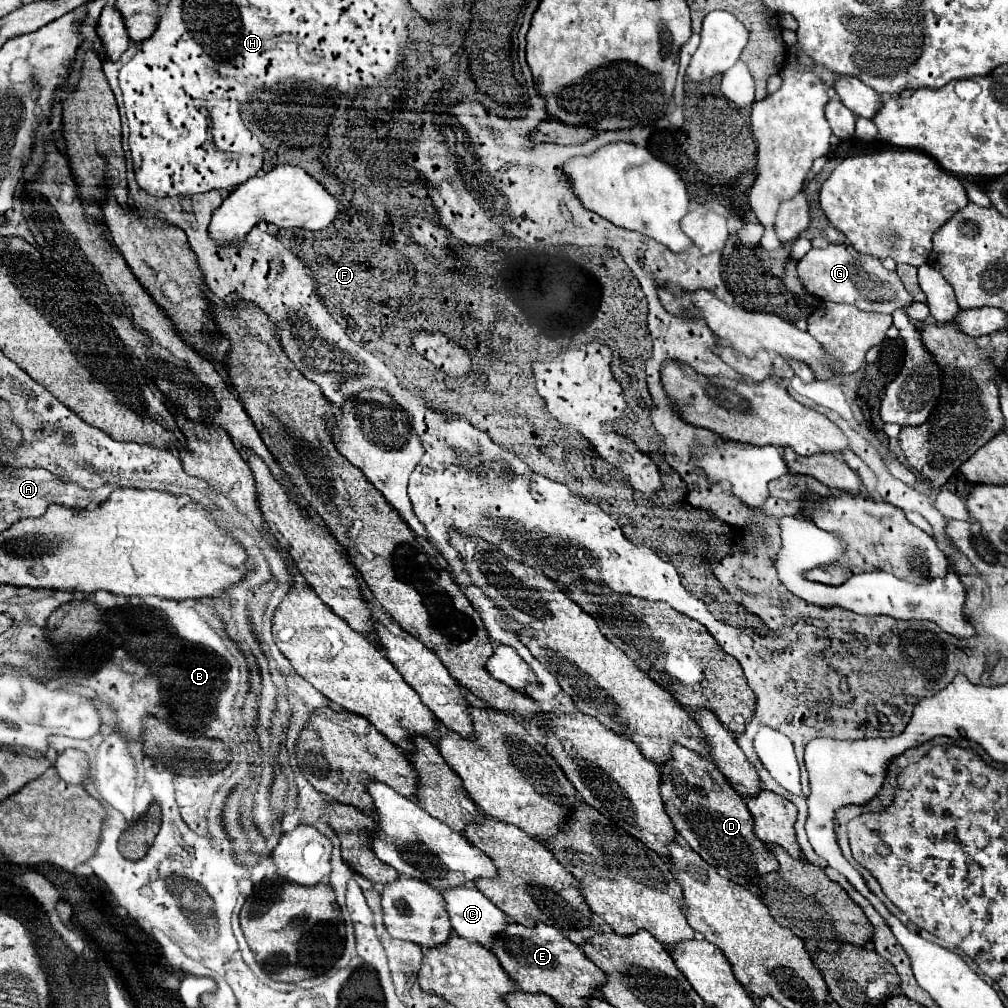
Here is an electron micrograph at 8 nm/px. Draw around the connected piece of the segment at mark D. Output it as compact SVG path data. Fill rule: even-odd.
M673 745L673 759L659 769L663 779L661 795L665 811L677 827L677 833L695 853L717 867L723 877L747 889L755 887L759 877L777 871L779 863L773 851L755 837L755 821L743 797L731 787L711 759L701 757L681 745Z

